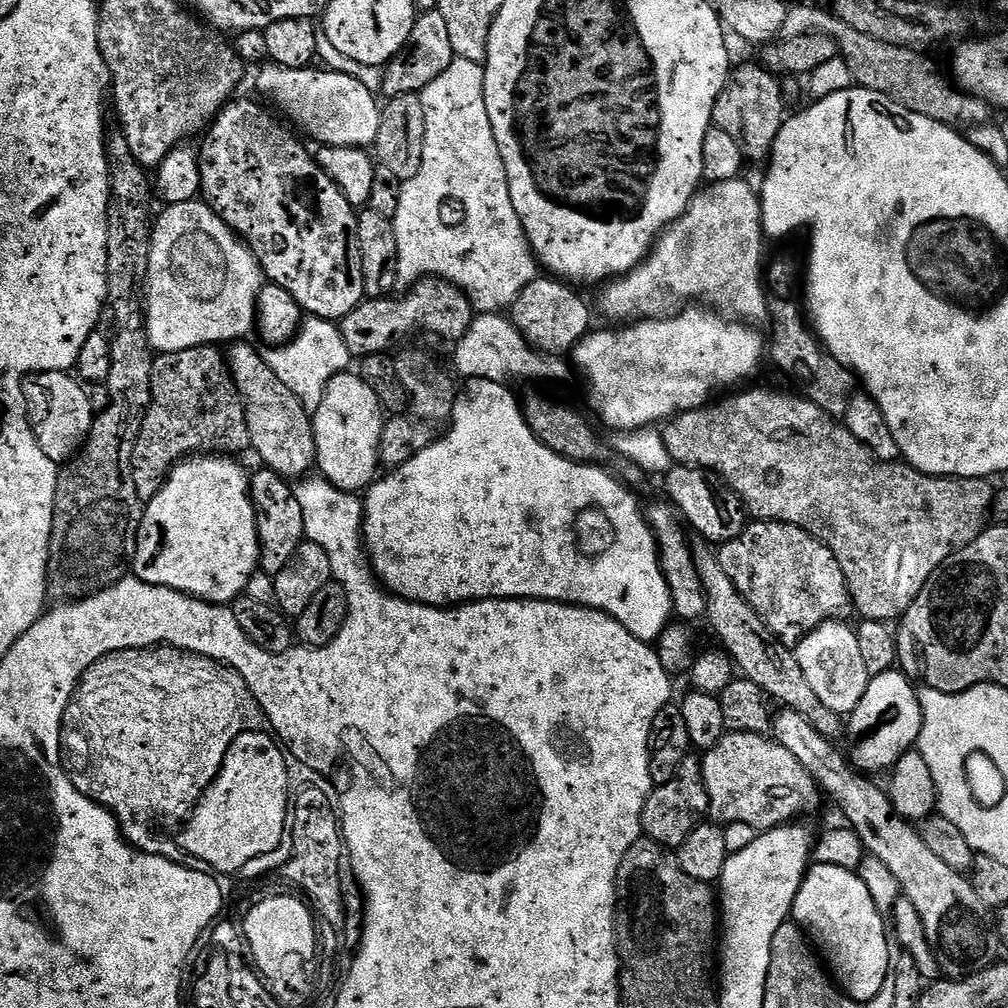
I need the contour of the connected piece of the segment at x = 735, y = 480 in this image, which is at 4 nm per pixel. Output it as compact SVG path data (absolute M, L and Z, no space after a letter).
M764 388L739 392L703 408L681 412L663 425L662 435L673 461L718 473L739 494L749 517L798 526L821 540L838 558L852 595L852 608L860 611L863 619L899 621L910 610L914 598L922 594L929 578L955 552L974 542L989 523L997 489L991 488L987 479L928 476L907 462L877 460L850 434L847 424L826 414L803 395L787 396Z

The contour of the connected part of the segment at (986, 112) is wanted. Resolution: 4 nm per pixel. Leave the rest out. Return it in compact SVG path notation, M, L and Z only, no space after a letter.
M793 3L786 14L786 26L782 26L780 36L802 38L802 34L826 34L838 46L840 56L859 87L886 94L886 98L898 102L898 106L906 106L906 110L914 110L914 114L922 114L922 118L949 126L975 126L987 124L993 119L989 101L961 92L945 73L945 77L940 73L934 61L928 60L932 58L925 53L906 50L902 46L890 46L890 42L870 38L870 34L861 34L859 30L854 30L854 26L846 26L846 22L842 22L835 12L824 8L816 4Z

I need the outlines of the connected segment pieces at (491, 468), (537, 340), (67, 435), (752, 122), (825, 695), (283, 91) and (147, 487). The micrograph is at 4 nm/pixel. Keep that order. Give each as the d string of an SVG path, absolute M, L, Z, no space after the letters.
M478 378L468 380L468 389L461 391L454 402L450 417L452 429L444 437L433 439L432 445L419 452L414 459L401 468L393 468L388 477L377 479L367 489L364 501L364 542L372 571L381 584L404 600L428 604L432 608L455 608L458 604L471 604L474 600L552 600L555 604L575 604L581 608L598 608L607 616L613 616L634 638L652 644L668 629L674 616L670 586L664 577L664 567L660 564L660 547L656 544L656 534L648 522L645 509L640 509L640 500L633 489L623 479L611 476L604 466L576 464L562 458L554 450L547 448L530 430L524 417L521 401L511 392L507 383L498 380Z
M538 278L530 282L530 286L526 286L522 294L518 294L510 309L510 319L536 351L545 354L568 354L593 327L592 312L588 309L587 302L575 292L575 287L556 278L547 279Z
M40 372L26 376L22 386L28 420L42 452L58 466L67 463L83 447L94 419L80 382L69 373Z
M755 63L740 64L737 68L735 65L729 71L728 81L716 99L712 122L715 127L726 130L726 134L742 146L745 161L764 162L771 157L774 142L784 125L786 99L776 73L769 72L763 63Z
M828 620L800 640L794 651L798 666L802 666L802 674L806 674L806 682L810 682L810 690L814 690L814 694L818 694L818 698L822 698L822 702L830 706L830 710L850 714L858 706L858 702L862 702L862 694L866 694L870 677L866 662L862 662L858 638L851 627L847 628L840 620Z
M269 63L257 71L261 72L256 76L256 88L265 96L265 101L273 100L309 141L317 140L317 145L325 148L350 146L371 149L378 138L382 111L381 105L376 105L377 97L350 74L316 67L282 68Z
M215 344L194 346L190 350L165 352L152 362L152 405L144 416L132 455L134 490L142 502L153 500L168 480L168 474L177 464L201 454L219 454L239 457L239 452L251 449L250 426L244 409L244 398L236 389L227 355Z

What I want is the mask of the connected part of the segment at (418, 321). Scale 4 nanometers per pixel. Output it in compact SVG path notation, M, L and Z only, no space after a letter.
M427 276L400 295L383 300L365 298L355 310L339 321L338 327L348 347L349 357L363 358L391 353L395 344L414 335L419 328L449 342L461 340L466 330L470 330L474 309L468 296L461 288L441 280L439 276Z

